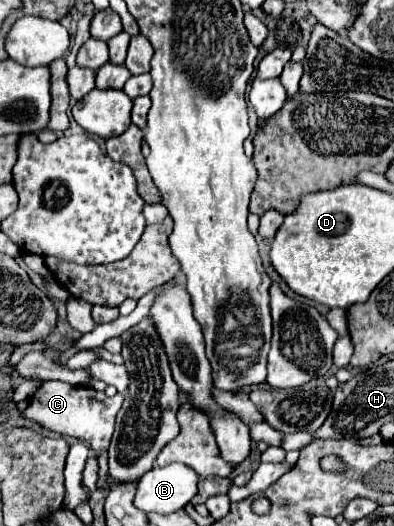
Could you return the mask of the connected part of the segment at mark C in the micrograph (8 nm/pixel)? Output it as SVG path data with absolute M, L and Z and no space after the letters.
M47 380L41 384L41 388L29 398L29 406L23 412L23 416L39 422L41 426L53 430L53 432L63 432L67 436L75 436L81 440L87 440L95 456L101 456L107 452L113 436L113 426L115 426L115 416L121 410L123 404L123 394L115 394L113 398L105 398L99 394L83 394L81 386L71 386L67 382L55 382Z

